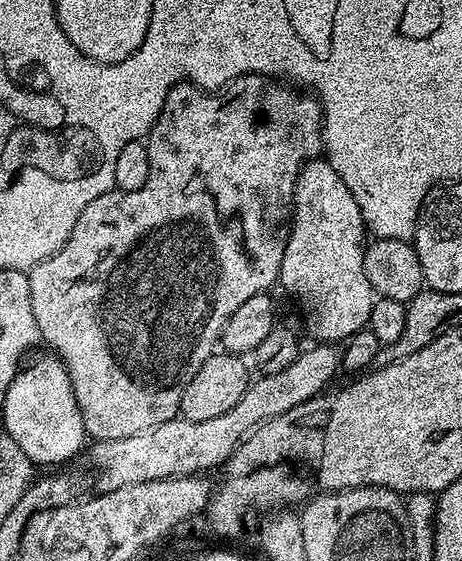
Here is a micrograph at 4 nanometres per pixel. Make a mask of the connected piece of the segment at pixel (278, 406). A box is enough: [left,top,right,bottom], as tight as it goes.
[90,341,341,493]

